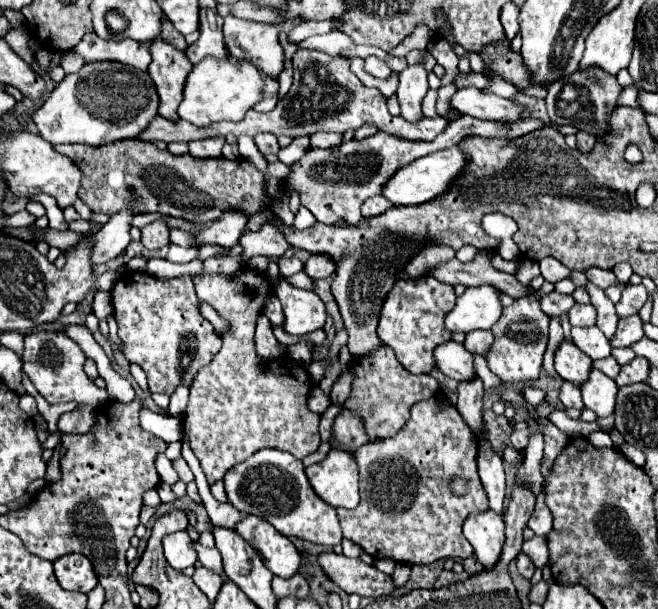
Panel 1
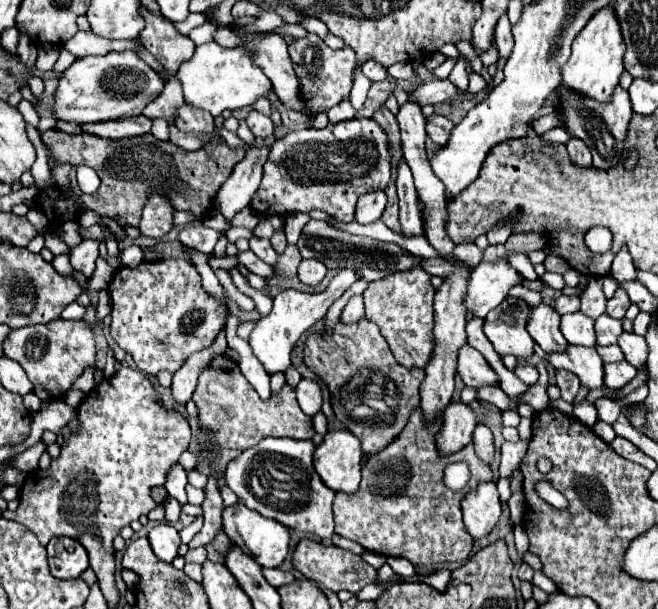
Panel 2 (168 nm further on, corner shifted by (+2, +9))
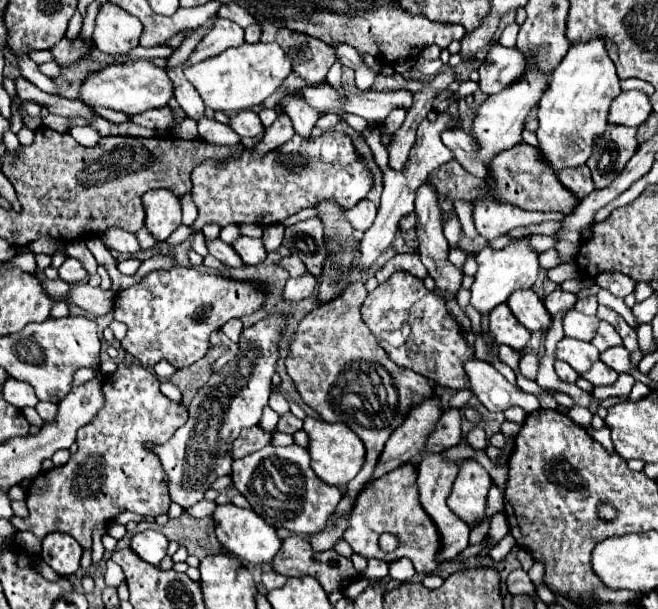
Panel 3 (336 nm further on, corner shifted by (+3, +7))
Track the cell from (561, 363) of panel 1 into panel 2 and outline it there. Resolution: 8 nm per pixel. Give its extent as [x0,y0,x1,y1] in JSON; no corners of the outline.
[528,305,568,353]

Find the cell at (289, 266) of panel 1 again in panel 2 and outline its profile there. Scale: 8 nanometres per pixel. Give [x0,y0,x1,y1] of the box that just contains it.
[250,237,278,265]

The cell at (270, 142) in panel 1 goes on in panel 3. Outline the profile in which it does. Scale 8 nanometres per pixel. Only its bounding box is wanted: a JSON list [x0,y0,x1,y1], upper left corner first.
[229,111,265,137]

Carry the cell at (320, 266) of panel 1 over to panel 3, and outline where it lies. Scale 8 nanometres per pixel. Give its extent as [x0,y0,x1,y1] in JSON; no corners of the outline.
[283,275,315,301]

